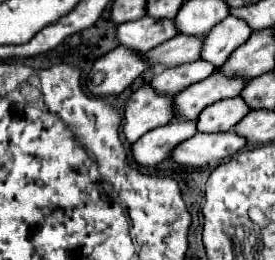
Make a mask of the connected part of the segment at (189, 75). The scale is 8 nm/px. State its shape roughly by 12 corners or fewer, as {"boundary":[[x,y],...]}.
{"boundary":[[195,60],[157,72],[151,86],[161,94],[183,88],[211,76],[215,66]]}

